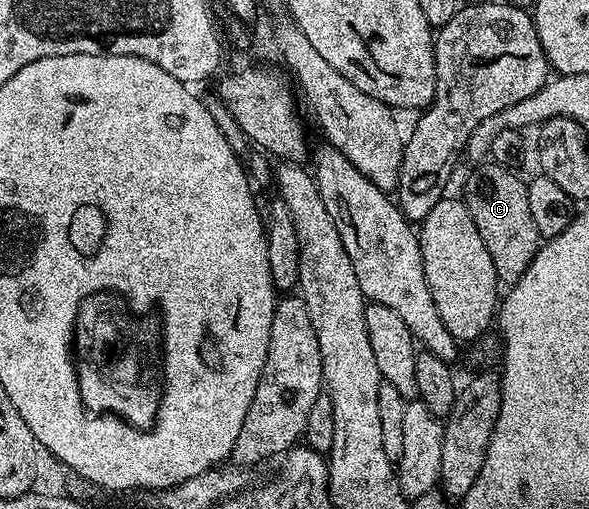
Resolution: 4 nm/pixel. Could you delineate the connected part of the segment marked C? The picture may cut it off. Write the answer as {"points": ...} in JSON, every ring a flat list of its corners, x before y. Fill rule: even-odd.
{"points":[[492,161,474,166,472,170,465,183,463,202,471,213,471,221,475,221,475,229,479,229,479,237,483,237,483,245,487,245,487,253,491,253,498,284,512,285,527,273,531,261,543,246,531,217,526,180,513,172,516,170]]}

